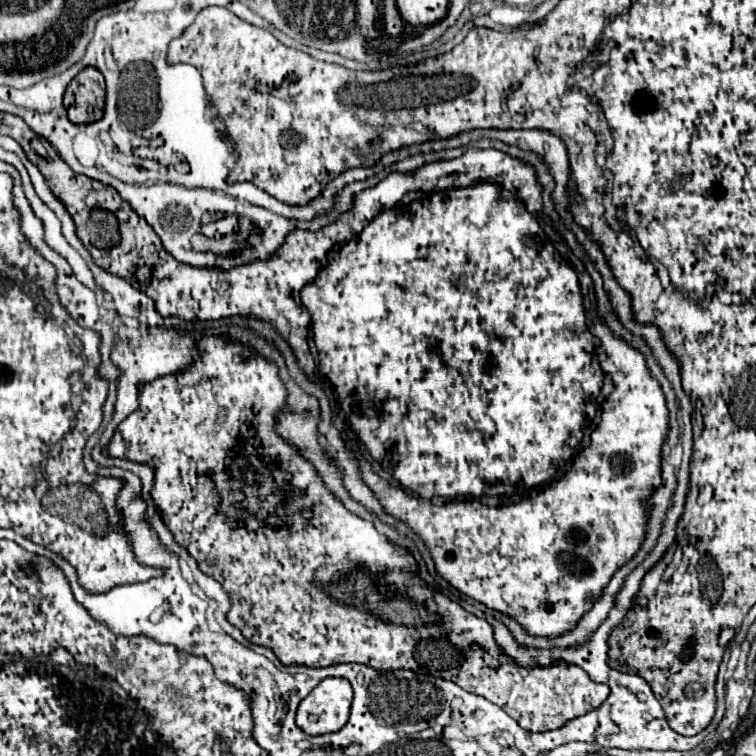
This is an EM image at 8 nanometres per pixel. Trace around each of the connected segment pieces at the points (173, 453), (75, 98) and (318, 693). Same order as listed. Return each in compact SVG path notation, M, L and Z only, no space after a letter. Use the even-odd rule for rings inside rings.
M228 334L204 336L200 342L200 356L190 366L186 366L182 372L160 376L152 382L142 382L138 384L138 390L140 406L116 428L110 444L104 448L104 454L112 458L132 460L138 464L148 464L150 468L154 468L154 486L150 490L150 496L166 528L172 532L174 540L190 552L198 568L216 582L220 582L222 588L230 594L232 606L226 614L228 622L236 626L252 644L270 648L284 666L294 664L308 668L324 668L332 664L344 664L344 658L348 658L348 662L366 664L380 672L412 670L416 674L440 676L444 680L458 684L466 692L484 696L490 702L498 704L506 714L510 714L522 728L530 732L562 728L566 722L598 708L608 698L610 688L606 684L592 682L590 676L574 664L558 660L550 666L520 666L510 656L506 656L502 648L496 644L492 624L488 624L482 618L476 618L474 614L468 614L462 606L454 604L442 592L432 592L432 598L424 600L424 608L432 614L438 614L440 622L410 628L402 624L386 624L376 614L370 614L362 608L338 604L326 592L326 586L358 570L366 570L376 578L374 586L378 592L392 592L406 600L410 600L410 586L428 584L418 576L418 562L408 552L408 548L398 546L390 538L382 536L370 520L358 518L356 514L346 510L344 504L334 494L330 494L328 486L322 482L316 468L294 448L290 448L280 436L276 436L274 424L288 400L288 390L278 374L278 366L272 364L268 358L258 356L258 352L250 346L242 344L240 340L230 340ZM252 434L256 434L256 438L248 442L246 450L242 452L244 458L248 458L248 454L260 454L264 462L280 462L284 470L294 474L292 488L300 492L300 498L304 498L304 502L308 502L308 510L304 512L308 512L310 516L310 526L306 526L304 530L286 532L272 530L272 526L264 526L258 532L250 534L242 526L230 528L222 524L222 518L216 512L218 494L214 490L212 480L208 480L204 472L220 472L230 468L234 458L238 456L234 450L238 438Z
M84 68L66 88L64 108L74 124L90 124L104 112L104 76L96 68Z
M324 678L298 706L296 724L308 736L338 732L350 714L352 686L344 678Z

